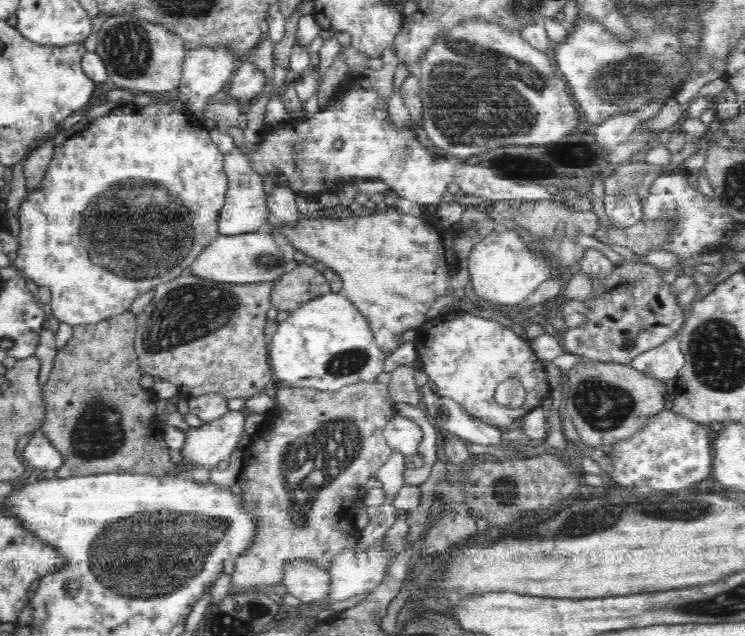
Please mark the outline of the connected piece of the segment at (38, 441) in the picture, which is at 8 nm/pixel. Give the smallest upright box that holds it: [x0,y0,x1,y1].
[22,431,63,470]

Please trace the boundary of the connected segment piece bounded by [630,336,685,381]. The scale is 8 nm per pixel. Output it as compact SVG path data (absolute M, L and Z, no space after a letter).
M680 336L668 339L664 344L636 356L630 365L655 379L676 379L678 370L685 365L684 354L680 349Z

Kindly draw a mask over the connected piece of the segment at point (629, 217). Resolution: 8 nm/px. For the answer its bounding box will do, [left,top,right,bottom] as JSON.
[603,195,644,228]

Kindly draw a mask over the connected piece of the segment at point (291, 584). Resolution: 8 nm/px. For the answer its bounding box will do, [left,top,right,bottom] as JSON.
[282,560,330,603]

